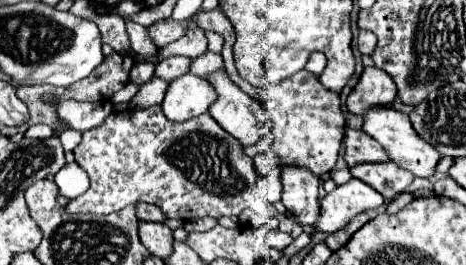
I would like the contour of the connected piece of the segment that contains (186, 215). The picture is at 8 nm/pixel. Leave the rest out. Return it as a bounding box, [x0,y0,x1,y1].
[64,105,260,221]

